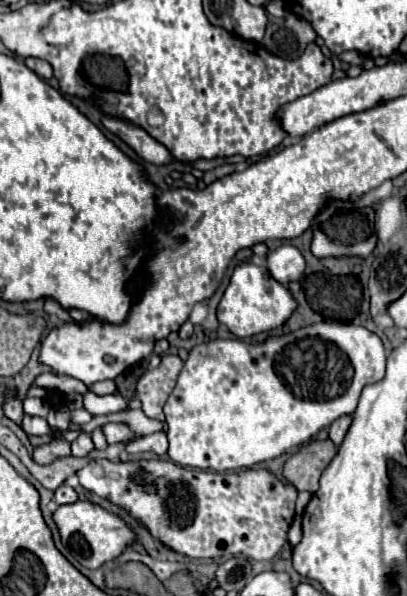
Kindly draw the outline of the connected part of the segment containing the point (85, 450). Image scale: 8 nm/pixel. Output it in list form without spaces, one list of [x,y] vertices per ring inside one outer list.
[[[80,433],[80,435],[72,441],[72,455],[74,455],[74,457],[84,457],[84,455],[88,455],[92,449],[94,449],[94,443],[92,443],[90,433]]]

